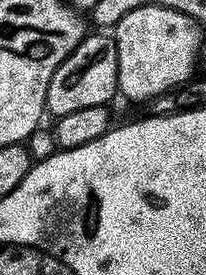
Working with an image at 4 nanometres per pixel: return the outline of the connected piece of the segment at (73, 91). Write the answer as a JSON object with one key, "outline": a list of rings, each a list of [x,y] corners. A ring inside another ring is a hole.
{"outline":[[[88,34],[81,43],[57,66],[53,82],[49,82],[46,111],[58,118],[73,114],[73,110],[85,110],[89,106],[110,105],[119,91],[117,82],[117,46],[107,34]]]}

